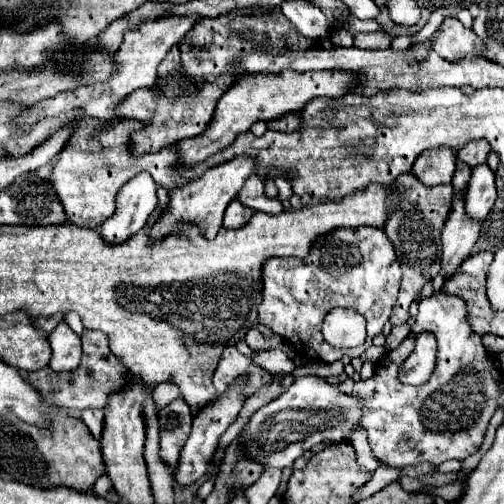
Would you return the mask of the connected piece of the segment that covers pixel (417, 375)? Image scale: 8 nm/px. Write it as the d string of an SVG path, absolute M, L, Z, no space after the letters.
M433 333L417 335L415 351L411 353L411 357L405 359L405 363L399 369L401 383L423 385L435 369L435 353L437 353L435 335Z

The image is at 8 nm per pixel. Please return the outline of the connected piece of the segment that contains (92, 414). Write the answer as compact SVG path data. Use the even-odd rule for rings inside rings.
M85 409L81 413L81 419L87 423L87 427L93 433L93 437L99 439L101 437L101 429L103 429L103 409Z

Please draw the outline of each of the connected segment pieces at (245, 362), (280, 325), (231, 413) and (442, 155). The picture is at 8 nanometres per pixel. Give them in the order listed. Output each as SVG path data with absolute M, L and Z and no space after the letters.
M227 347L223 351L217 371L213 375L213 385L215 385L217 393L225 391L225 387L229 387L229 383L233 383L233 379L237 379L241 375L253 377L253 379L249 379L249 387L245 387L245 391L249 391L249 397L255 395L263 385L271 383L271 379L273 379L273 375L269 371L265 371L263 367L257 367L257 363L253 363L251 359L241 355L235 347Z
M377 227L335 229L315 239L305 259L273 257L263 263L263 301L259 303L259 323L267 325L273 333L287 339L289 345L297 351L297 355L311 359L311 361L319 359L325 363L333 363L341 359L341 349L331 347L323 339L321 335L323 319L333 307L353 307L367 321L367 341L361 347L353 349L357 353L353 357L359 357L367 347L371 347L371 339L383 331L383 325L389 319L391 309L397 301L399 283L401 283L401 267L397 263L397 255L389 237L381 229Z
M237 379L225 395L219 395L219 399L215 399L213 403L209 403L205 409L201 409L195 419L193 419L193 427L191 427L191 435L189 435L189 441L187 445L183 447L181 451L181 461L177 465L177 471L175 471L175 479L181 483L181 485L191 485L193 481L197 481L199 477L205 475L207 467L209 467L209 461L213 457L213 453L217 451L217 441L219 437L227 431L227 427L237 419L243 403L245 403L245 397L241 395L243 391L243 383L245 379Z
M445 147L423 151L415 159L411 173L425 185L451 183L455 173L455 153L451 149L447 151Z

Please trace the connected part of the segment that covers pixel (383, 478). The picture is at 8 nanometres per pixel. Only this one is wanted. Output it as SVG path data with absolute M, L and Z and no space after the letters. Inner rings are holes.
M379 465L377 467L377 471L373 473L373 479L359 491L359 495L357 495L357 501L361 501L361 499L365 499L365 497L369 497L369 495L375 495L377 491L381 491L383 487L387 487L389 483L393 483L393 481L397 481L399 479L399 475L401 475L401 469L393 469L393 467L387 467L387 465Z

